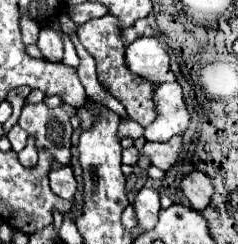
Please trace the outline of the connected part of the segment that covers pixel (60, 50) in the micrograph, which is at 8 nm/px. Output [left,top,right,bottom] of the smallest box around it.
[38,26,64,62]

